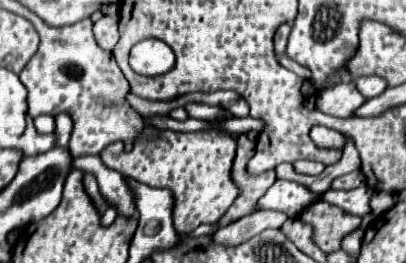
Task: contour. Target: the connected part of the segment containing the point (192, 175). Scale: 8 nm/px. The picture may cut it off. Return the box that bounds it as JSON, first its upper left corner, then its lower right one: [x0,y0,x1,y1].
[99,120,239,232]

